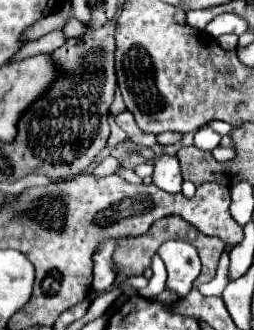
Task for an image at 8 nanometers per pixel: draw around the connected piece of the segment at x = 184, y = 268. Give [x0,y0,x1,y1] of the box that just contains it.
[158,240,200,296]

